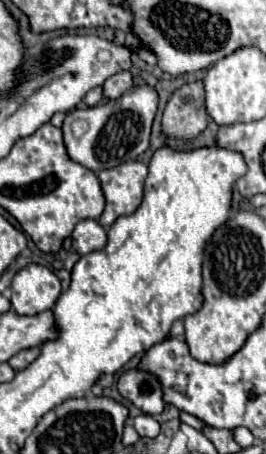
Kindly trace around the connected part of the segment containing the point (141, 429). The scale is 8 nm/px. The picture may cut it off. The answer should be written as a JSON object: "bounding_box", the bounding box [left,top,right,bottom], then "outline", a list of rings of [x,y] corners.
{"bounding_box":[134,414,160,438],"outline":[[[148,414],[136,416],[136,418],[134,418],[134,428],[136,428],[138,434],[144,436],[144,438],[154,438],[154,436],[158,436],[158,432],[160,432],[160,424],[158,424],[152,416],[148,416]]]}

